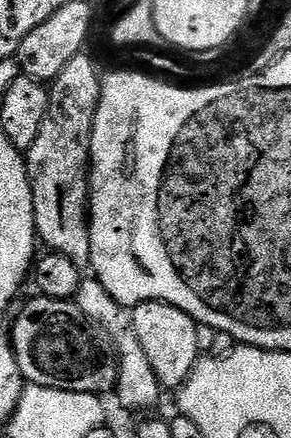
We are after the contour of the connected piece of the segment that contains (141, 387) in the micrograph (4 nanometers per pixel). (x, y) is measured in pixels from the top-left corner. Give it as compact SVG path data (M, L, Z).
M94 277L82 278L79 291L73 299L82 315L109 338L109 342L113 344L113 350L117 352L115 398L117 397L118 403L133 413L141 413L137 415L145 415L156 410L153 408L161 401L163 386L161 380L155 375L155 367L151 367L151 362L139 343L139 335L135 335L133 309L119 304Z

